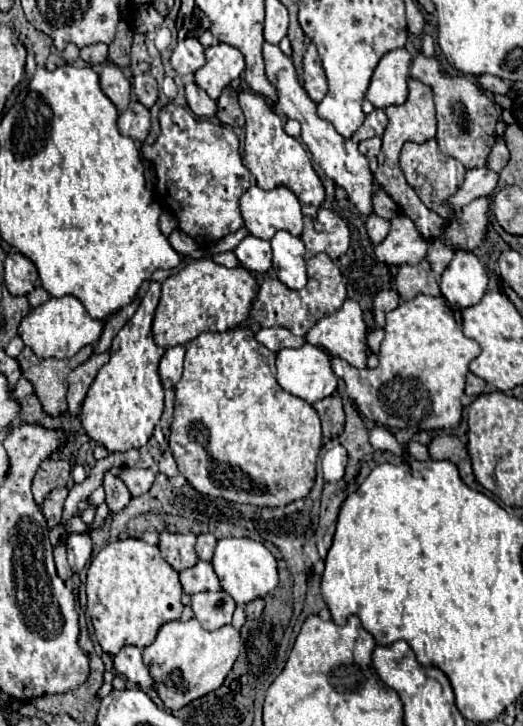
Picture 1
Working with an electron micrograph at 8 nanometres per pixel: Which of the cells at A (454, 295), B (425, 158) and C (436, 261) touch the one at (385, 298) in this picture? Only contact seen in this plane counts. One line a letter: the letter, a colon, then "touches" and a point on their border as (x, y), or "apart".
A: apart
B: apart
C: apart

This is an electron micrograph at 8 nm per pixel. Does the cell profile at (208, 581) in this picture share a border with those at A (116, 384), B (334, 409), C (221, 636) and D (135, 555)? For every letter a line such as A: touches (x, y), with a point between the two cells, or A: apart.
A: apart
B: apart
C: apart
D: touches (180, 583)

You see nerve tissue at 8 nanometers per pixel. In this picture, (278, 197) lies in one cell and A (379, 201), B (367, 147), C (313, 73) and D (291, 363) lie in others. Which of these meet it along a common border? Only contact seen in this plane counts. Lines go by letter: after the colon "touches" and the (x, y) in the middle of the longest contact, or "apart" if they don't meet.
A: apart
B: apart
C: apart
D: apart

